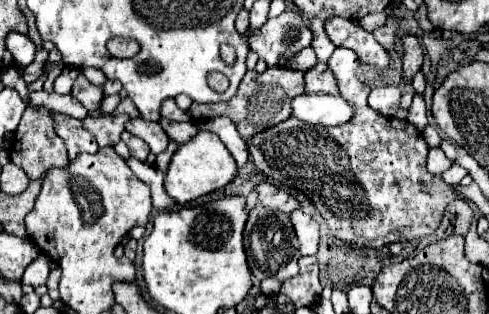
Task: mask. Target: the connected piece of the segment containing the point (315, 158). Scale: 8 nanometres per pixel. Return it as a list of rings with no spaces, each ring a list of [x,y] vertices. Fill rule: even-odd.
[[[335,48],[327,64],[337,78],[339,92],[343,94],[345,100],[349,100],[351,108],[355,108],[353,120],[343,126],[325,128],[325,126],[309,126],[295,118],[289,118],[277,124],[275,128],[267,128],[255,134],[247,142],[247,150],[255,168],[263,172],[267,180],[275,186],[287,182],[289,186],[301,190],[313,202],[317,212],[325,218],[331,234],[347,244],[379,250],[393,242],[431,236],[431,232],[435,232],[443,220],[447,202],[441,204],[437,200],[439,194],[437,184],[441,184],[441,178],[427,174],[426,160],[429,146],[423,140],[421,132],[409,120],[385,118],[367,104],[369,84],[359,78],[361,60],[357,52],[349,48]]]

